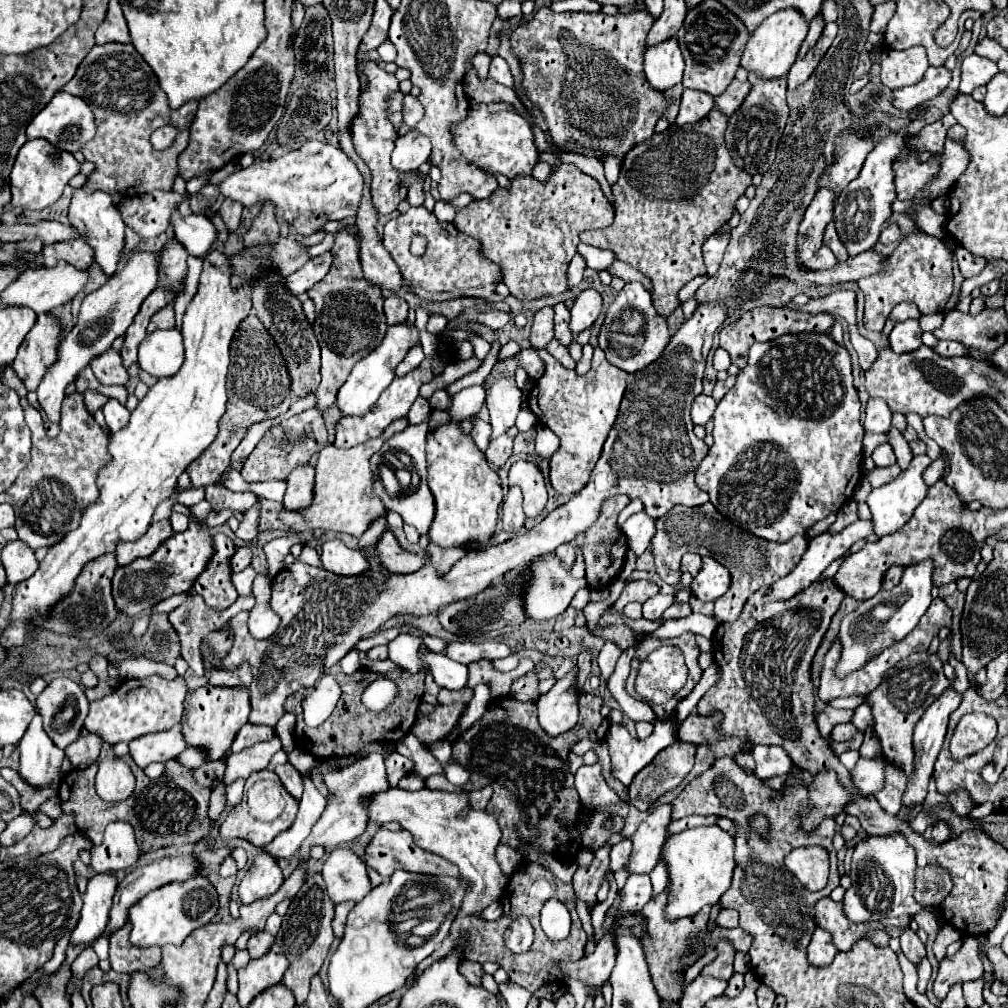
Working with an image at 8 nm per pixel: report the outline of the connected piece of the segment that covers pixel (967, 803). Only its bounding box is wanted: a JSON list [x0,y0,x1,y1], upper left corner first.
[947,791,975,817]

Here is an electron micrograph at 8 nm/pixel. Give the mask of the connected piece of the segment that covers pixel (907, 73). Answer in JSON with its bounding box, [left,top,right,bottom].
[881,47,929,89]

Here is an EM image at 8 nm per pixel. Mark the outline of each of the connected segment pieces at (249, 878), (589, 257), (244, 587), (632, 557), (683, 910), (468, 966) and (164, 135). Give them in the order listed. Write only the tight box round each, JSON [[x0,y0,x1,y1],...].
[[239,851,283,905],[577,243,615,271],[233,567,255,597],[619,549,638,581],[661,825,735,921],[459,961,483,985],[151,127,175,149]]

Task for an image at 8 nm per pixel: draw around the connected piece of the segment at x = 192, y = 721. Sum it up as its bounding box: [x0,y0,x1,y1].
[181,685,251,761]

